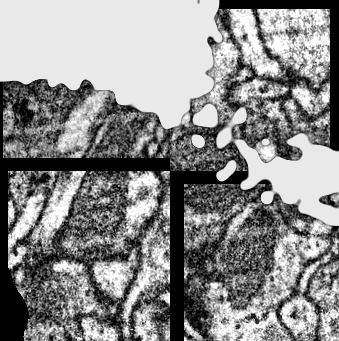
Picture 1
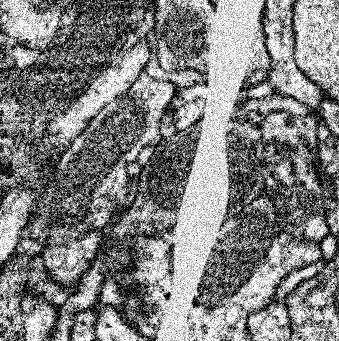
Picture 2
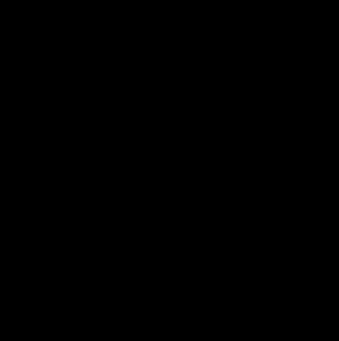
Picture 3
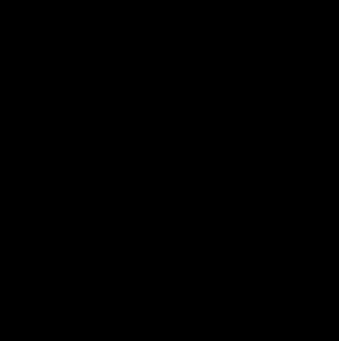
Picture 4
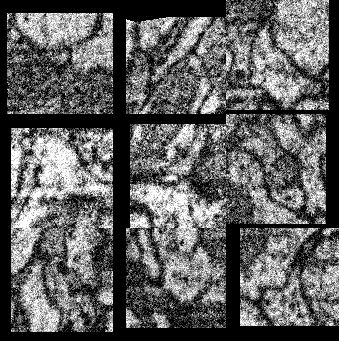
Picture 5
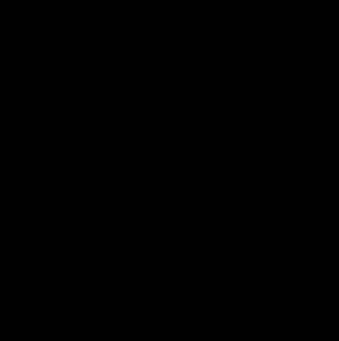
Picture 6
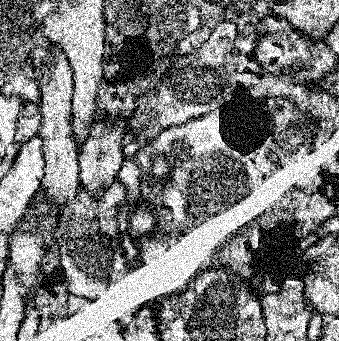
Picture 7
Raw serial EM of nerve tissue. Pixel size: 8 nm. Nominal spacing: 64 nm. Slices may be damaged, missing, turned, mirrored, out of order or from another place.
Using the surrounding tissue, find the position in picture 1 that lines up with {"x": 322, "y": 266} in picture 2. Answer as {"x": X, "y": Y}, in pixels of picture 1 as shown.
{"x": 337, "y": 248}

